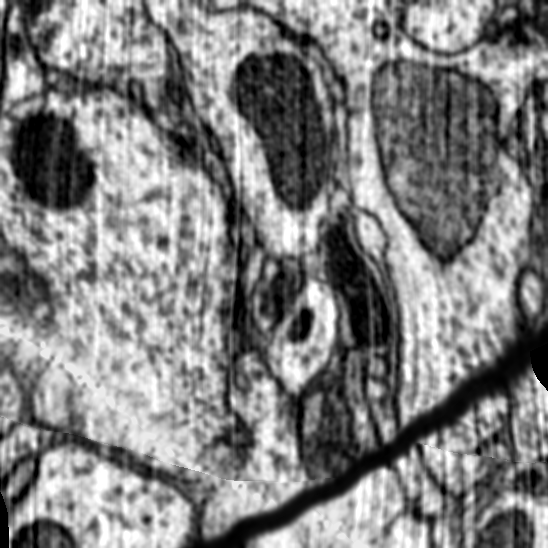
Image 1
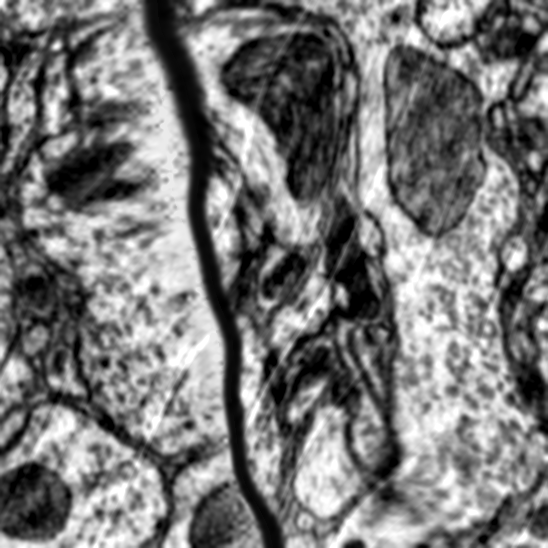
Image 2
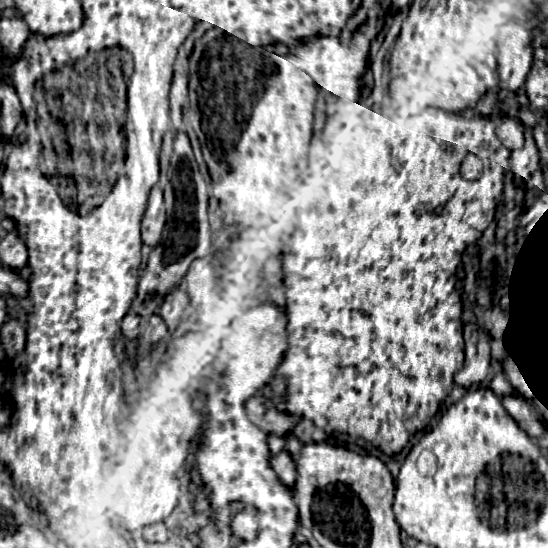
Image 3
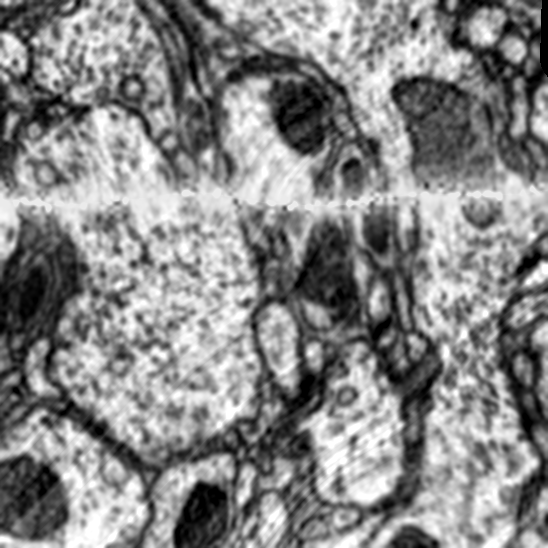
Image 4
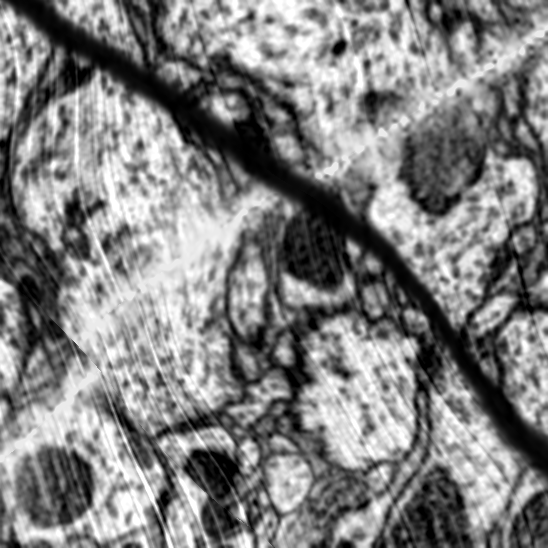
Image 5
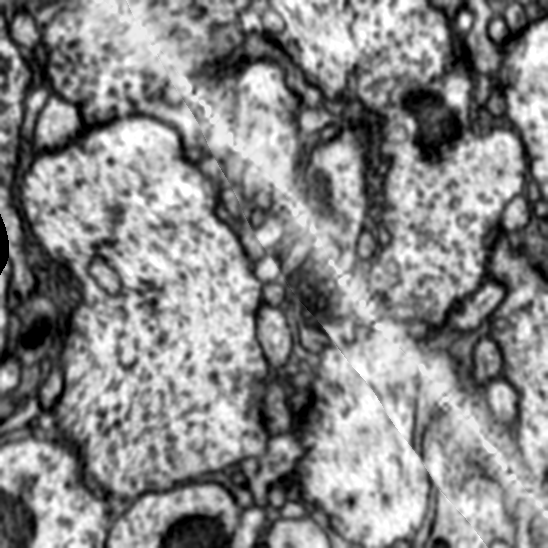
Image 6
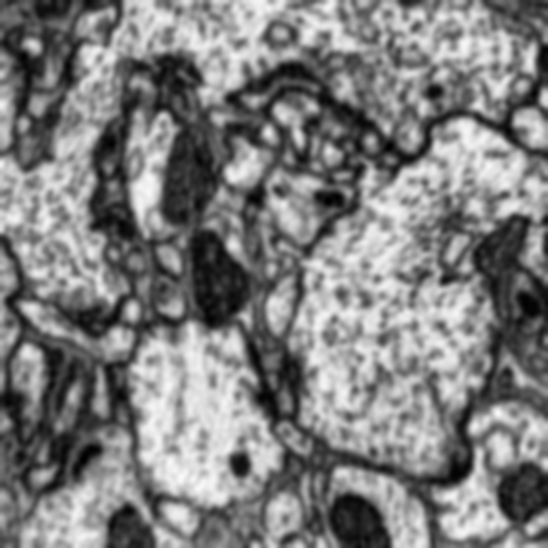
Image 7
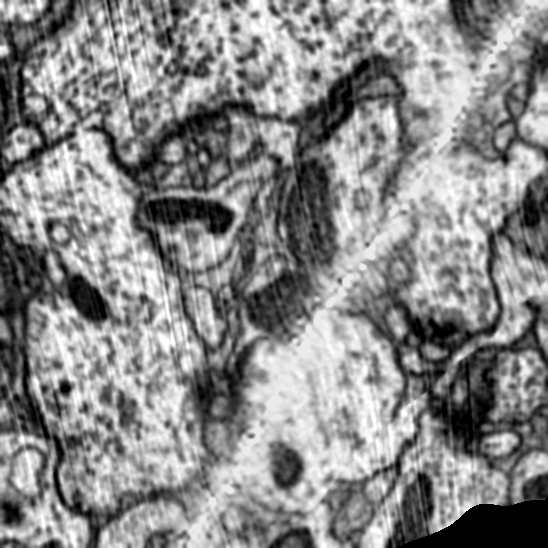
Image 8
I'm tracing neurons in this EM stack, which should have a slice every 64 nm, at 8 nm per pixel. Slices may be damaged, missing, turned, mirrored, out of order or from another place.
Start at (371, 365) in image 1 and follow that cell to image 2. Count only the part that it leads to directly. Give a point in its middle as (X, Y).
(379, 334)

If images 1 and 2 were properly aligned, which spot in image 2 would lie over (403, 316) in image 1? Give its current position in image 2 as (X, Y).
(396, 295)

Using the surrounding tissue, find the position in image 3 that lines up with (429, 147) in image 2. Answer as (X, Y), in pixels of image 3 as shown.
(87, 140)

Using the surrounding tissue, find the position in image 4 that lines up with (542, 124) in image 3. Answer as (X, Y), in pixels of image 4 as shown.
(2, 117)

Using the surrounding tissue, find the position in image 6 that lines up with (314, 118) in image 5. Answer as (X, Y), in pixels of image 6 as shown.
(340, 92)

